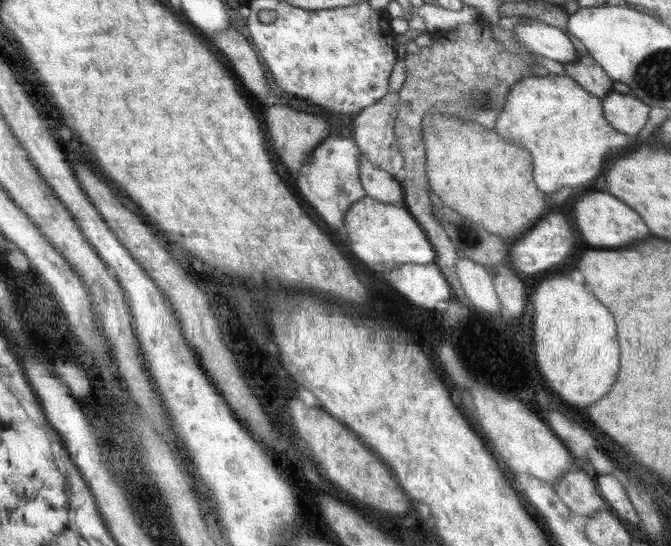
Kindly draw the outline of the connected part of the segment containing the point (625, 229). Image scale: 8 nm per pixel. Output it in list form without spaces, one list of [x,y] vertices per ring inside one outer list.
[[[586,192],[578,196],[570,208],[570,216],[577,224],[580,236],[584,236],[584,242],[594,248],[622,248],[650,236],[644,220],[608,192]]]

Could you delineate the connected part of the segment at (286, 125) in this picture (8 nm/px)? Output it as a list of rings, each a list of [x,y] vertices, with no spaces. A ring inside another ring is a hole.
[[[274,104],[272,108],[268,108],[265,119],[268,120],[267,127],[270,130],[270,140],[272,147],[274,147],[274,152],[280,156],[282,164],[288,170],[292,170],[294,174],[300,172],[300,168],[309,160],[314,150],[326,140],[326,136],[330,132],[330,124],[324,118],[290,108],[290,106],[284,106],[284,104]]]

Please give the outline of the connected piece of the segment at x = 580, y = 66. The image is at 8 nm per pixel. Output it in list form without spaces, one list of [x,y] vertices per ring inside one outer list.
[[[580,53],[578,60],[563,67],[566,75],[572,77],[594,96],[603,99],[609,92],[614,91],[612,88],[614,81],[588,53]]]

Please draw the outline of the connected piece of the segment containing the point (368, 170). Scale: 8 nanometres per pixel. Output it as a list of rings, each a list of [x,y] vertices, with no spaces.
[[[360,153],[358,157],[360,179],[366,194],[388,204],[403,205],[405,196],[400,179],[393,177],[385,170],[380,170],[364,153]]]

